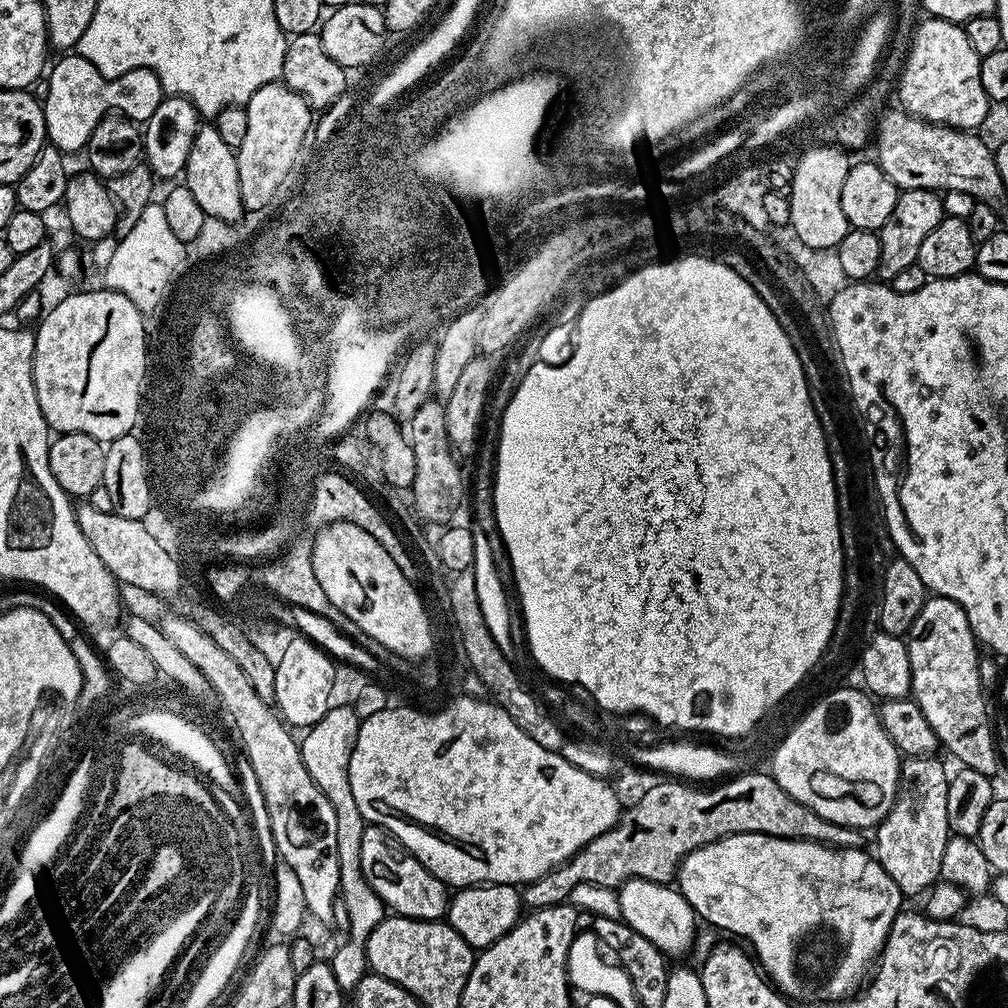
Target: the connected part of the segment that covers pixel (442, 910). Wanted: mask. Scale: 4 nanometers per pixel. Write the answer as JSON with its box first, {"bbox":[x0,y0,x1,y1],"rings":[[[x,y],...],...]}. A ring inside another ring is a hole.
{"bbox":[362,826,450,920],"rings":[[[375,826],[365,827],[362,834],[362,874],[384,903],[385,909],[391,910],[397,916],[408,916],[412,920],[444,920],[448,911],[450,899],[449,889],[437,878],[430,869],[413,852],[403,848],[393,840],[389,832]]]}

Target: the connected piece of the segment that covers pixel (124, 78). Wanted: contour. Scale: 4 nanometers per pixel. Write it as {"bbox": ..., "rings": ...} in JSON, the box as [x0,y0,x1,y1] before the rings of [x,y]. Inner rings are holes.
{"bbox":[43,52,165,154],"rings":[[[70,52],[64,55],[48,72],[48,90],[43,99],[44,117],[48,132],[48,140],[60,151],[71,154],[81,149],[83,151],[90,143],[94,130],[108,113],[118,111],[125,119],[136,124],[147,123],[151,114],[161,104],[165,91],[161,86],[161,80],[156,72],[148,68],[138,67],[120,75],[117,79],[106,80],[96,66],[86,58],[82,58],[79,52]]]}

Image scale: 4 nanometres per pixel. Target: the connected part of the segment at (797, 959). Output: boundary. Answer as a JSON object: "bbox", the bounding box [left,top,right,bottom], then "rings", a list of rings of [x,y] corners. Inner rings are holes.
{"bbox":[678,832,902,1002],"rings":[[[761,832],[758,834],[730,834],[726,838],[715,840],[694,850],[685,860],[680,861],[678,889],[703,923],[705,920],[706,923],[713,924],[713,926],[708,925],[713,929],[721,928],[724,932],[733,932],[734,935],[741,936],[741,938],[736,938],[739,938],[751,949],[759,967],[766,973],[767,979],[787,999],[793,1002],[799,1002],[799,1000],[825,1000],[825,1002],[843,1000],[853,995],[865,983],[874,961],[883,949],[894,918],[902,910],[902,904],[900,904],[902,894],[898,890],[894,878],[890,878],[890,874],[886,874],[886,870],[882,870],[879,860],[871,851],[864,851],[863,847],[833,848],[830,844],[816,844],[812,840],[787,840],[781,836],[767,836]]]}

